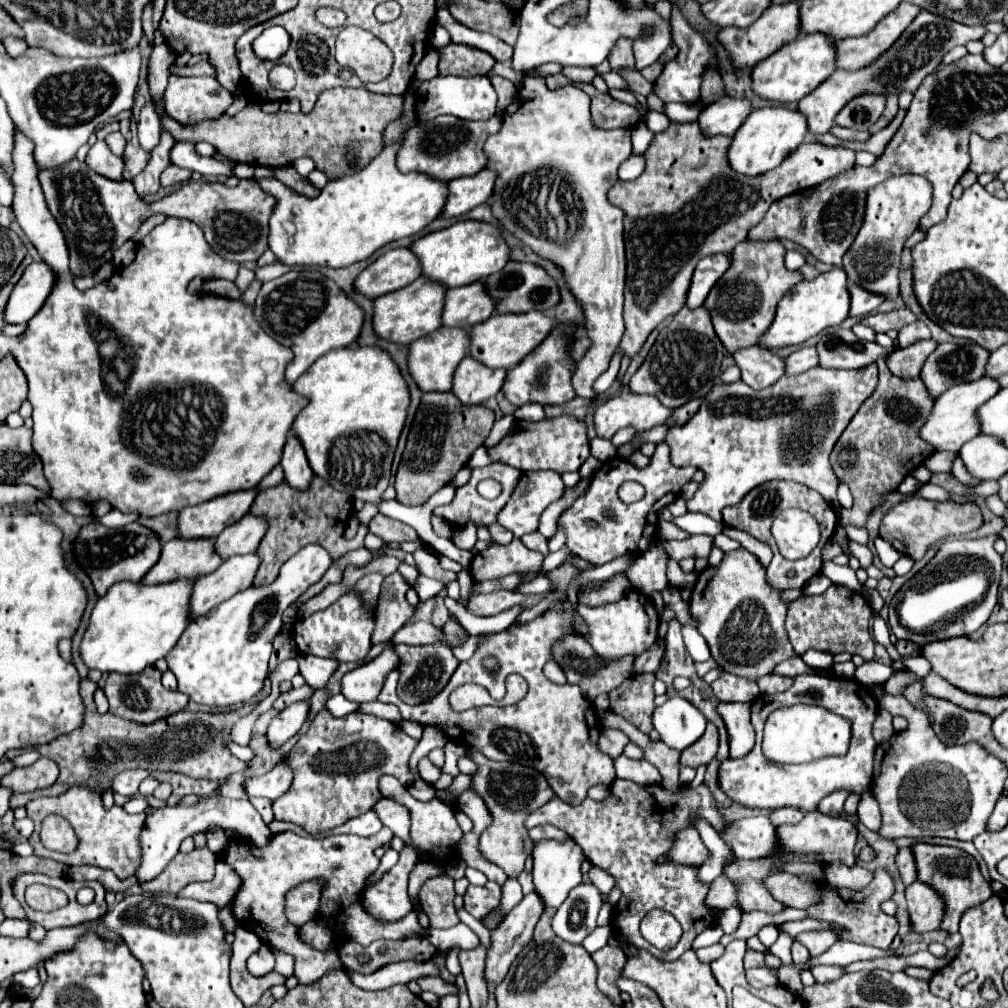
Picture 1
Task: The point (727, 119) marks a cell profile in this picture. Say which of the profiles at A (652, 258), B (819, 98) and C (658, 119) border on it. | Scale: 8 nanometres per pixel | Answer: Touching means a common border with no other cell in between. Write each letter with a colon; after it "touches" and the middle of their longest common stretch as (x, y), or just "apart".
A: touches (711, 136)
B: apart
C: apart

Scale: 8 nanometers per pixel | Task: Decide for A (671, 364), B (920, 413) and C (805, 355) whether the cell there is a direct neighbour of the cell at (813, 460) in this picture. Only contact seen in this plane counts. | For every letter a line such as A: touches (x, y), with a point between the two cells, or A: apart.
A: touches (711, 389)
B: touches (841, 434)
C: touches (803, 372)

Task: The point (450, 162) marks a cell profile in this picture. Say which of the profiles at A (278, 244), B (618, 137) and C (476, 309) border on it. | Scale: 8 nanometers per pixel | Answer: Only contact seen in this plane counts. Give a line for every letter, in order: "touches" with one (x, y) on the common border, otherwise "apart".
A: touches (415, 170)
B: touches (488, 137)
C: apart

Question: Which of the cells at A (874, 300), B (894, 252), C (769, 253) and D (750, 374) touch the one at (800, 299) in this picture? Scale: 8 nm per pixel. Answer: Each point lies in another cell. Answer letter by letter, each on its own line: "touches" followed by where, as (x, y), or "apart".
A: touches (850, 298)
B: touches (845, 273)
C: touches (776, 309)
D: touches (767, 347)

